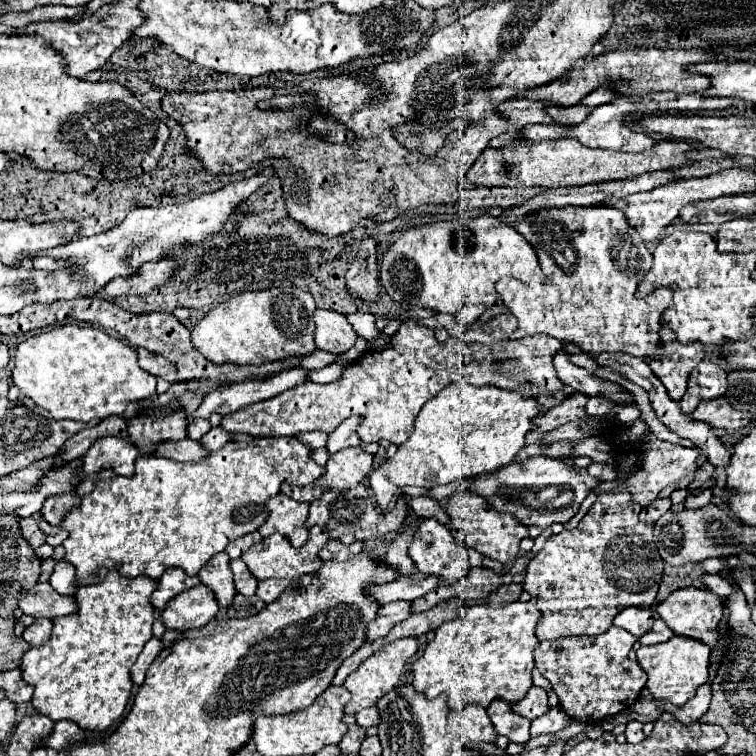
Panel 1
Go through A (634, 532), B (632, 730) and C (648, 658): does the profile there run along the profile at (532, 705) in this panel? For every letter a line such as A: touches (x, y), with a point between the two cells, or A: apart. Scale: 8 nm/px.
A: apart
B: apart
C: apart

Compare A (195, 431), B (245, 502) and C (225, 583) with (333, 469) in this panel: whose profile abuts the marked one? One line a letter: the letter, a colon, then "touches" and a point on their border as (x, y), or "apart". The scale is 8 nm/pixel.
A: apart
B: touches (306, 484)
C: apart

